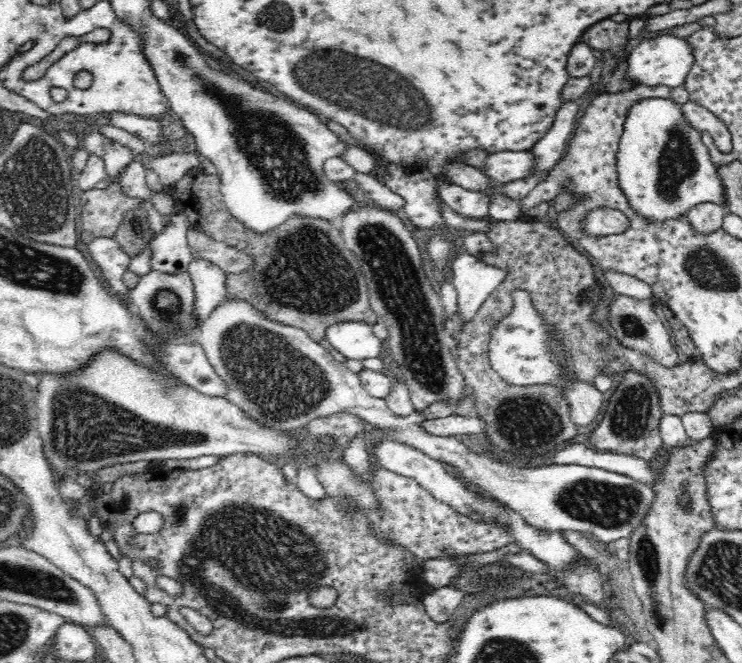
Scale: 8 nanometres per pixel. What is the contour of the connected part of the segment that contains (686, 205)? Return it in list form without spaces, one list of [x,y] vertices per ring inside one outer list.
[[[647,98],[629,108],[616,156],[618,186],[628,200],[628,205],[647,224],[662,224],[666,220],[676,220],[694,206],[706,202],[723,204],[725,194],[720,183],[720,175],[710,159],[708,147],[702,143],[701,133],[688,125],[684,113],[672,99]]]

